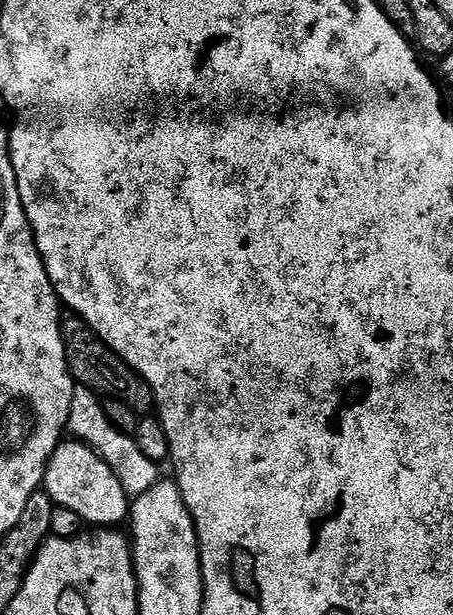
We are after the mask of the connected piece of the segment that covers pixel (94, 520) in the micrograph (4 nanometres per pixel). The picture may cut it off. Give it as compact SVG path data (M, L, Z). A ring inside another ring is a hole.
M76 439L62 440L51 455L45 468L43 491L56 508L75 511L89 527L121 527L131 513L131 498L115 471L91 446Z

